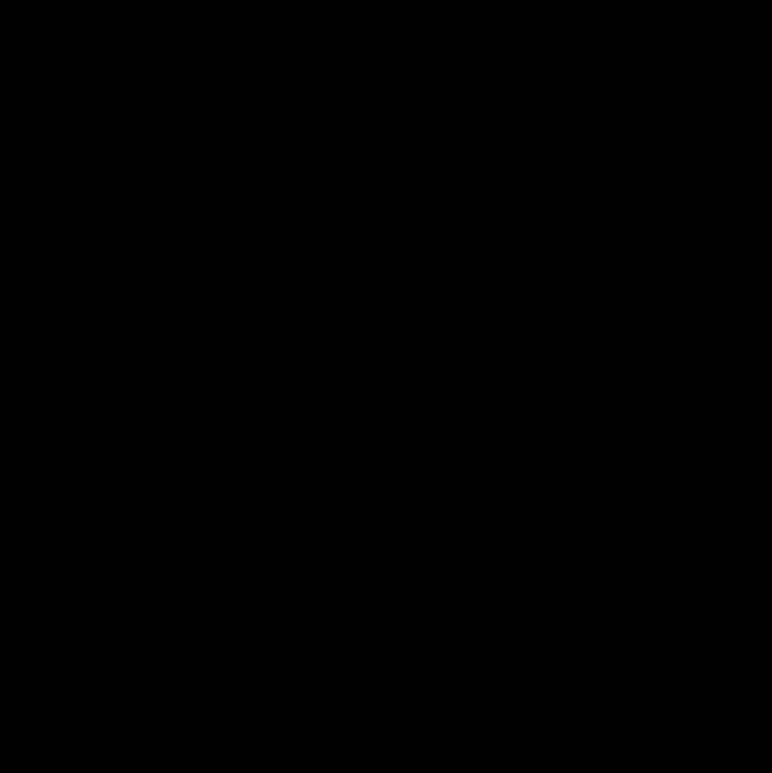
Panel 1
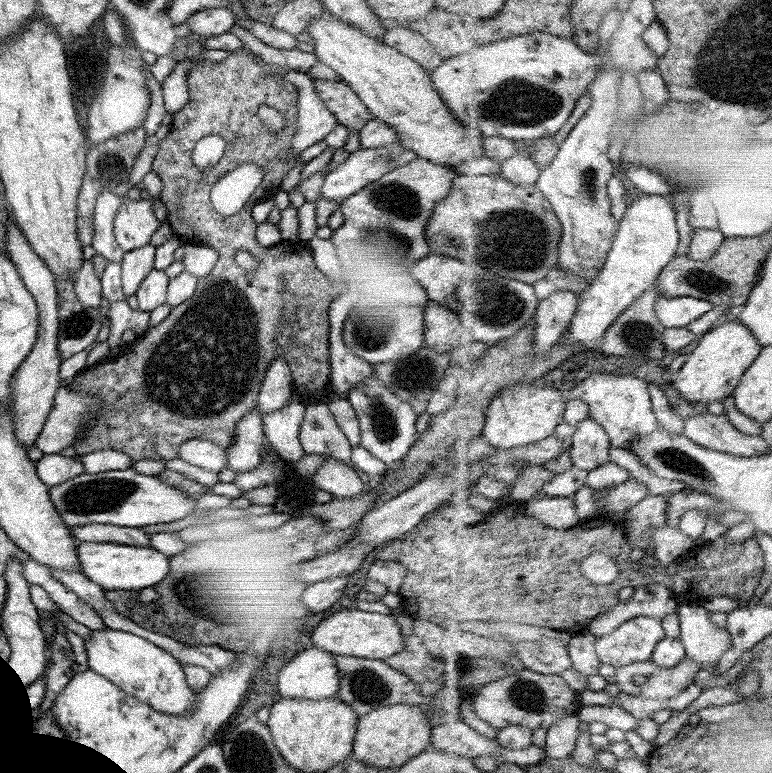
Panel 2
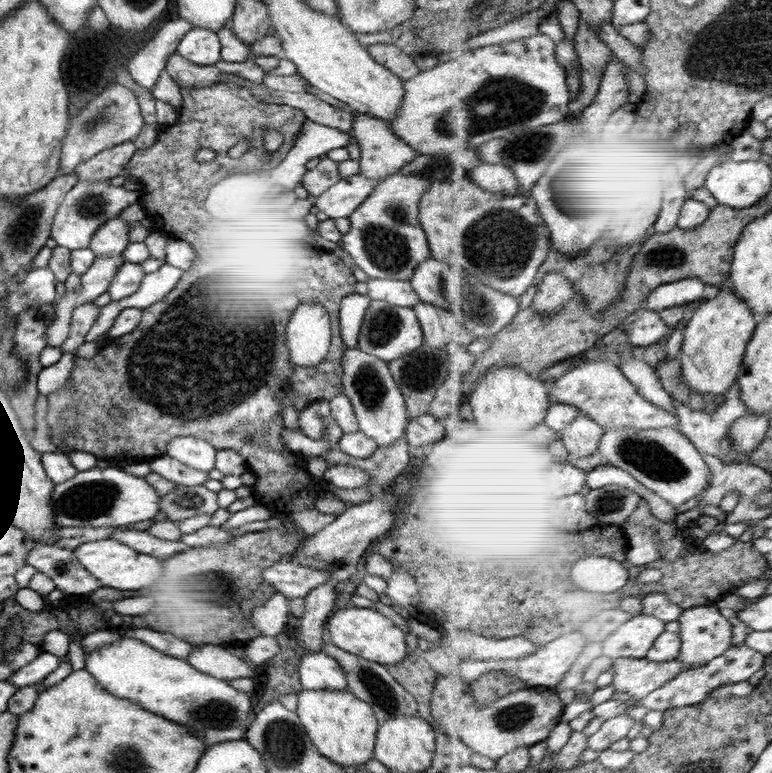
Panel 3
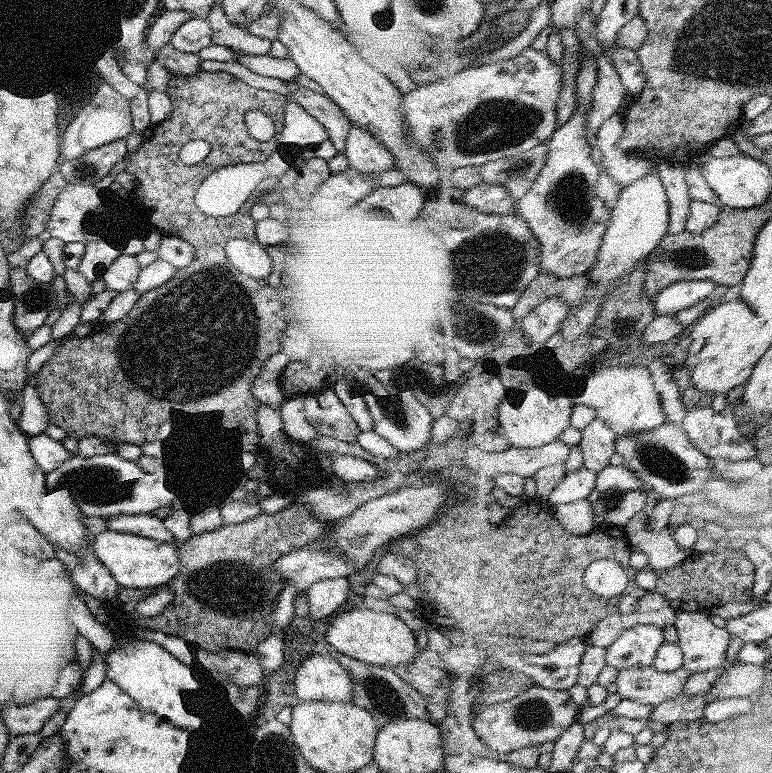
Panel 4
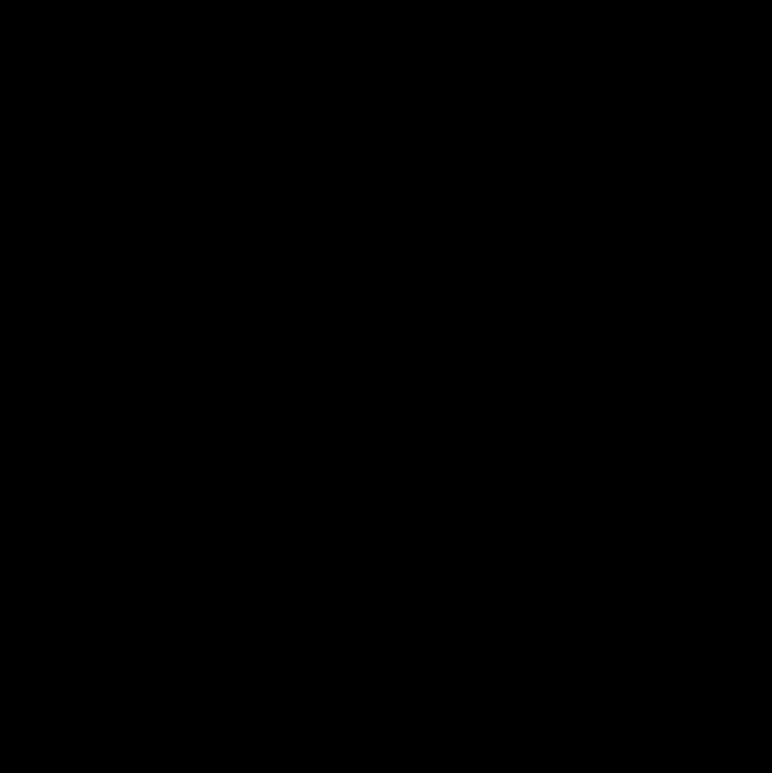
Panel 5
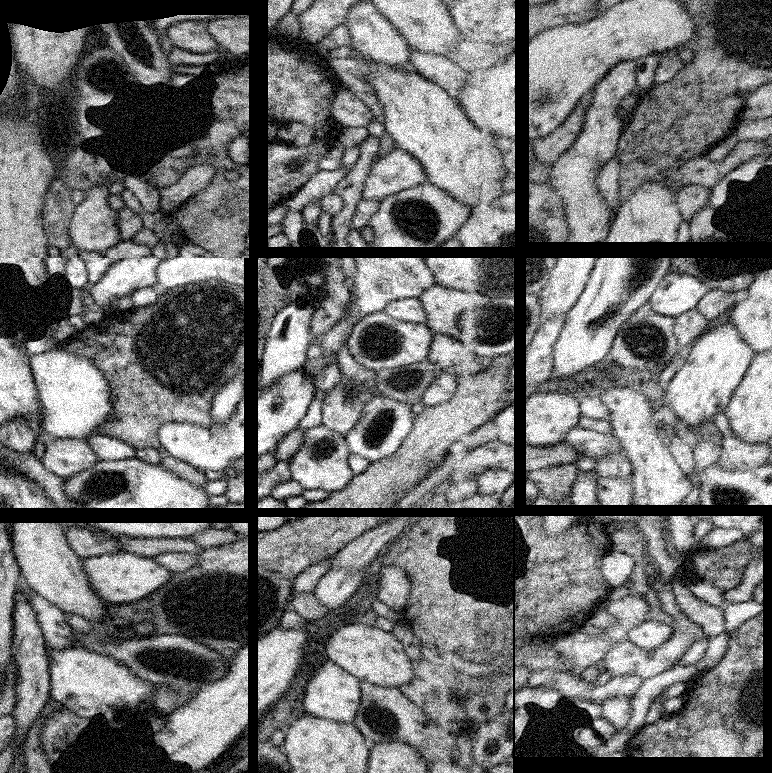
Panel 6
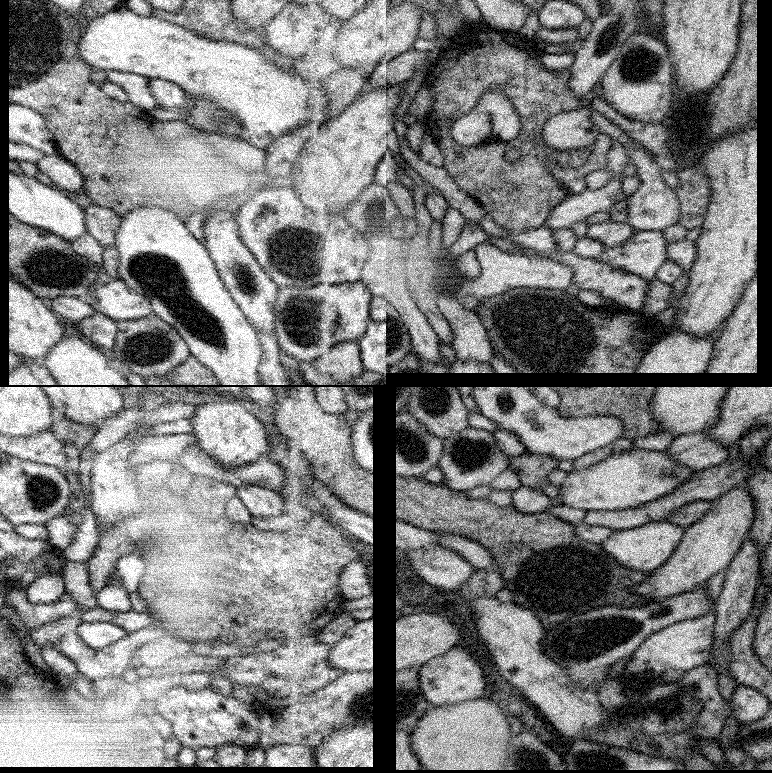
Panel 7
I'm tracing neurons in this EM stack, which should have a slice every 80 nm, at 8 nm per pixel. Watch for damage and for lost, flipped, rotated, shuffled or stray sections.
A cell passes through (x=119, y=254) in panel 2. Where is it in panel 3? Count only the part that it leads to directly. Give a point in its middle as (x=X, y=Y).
(x=86, y=206)

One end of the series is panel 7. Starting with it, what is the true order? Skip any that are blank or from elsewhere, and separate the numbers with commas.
7, 6, 2, 4, 3

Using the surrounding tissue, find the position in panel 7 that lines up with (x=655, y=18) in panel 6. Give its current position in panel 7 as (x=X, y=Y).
(x=130, y=37)

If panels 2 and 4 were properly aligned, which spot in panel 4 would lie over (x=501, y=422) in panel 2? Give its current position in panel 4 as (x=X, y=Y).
(x=517, y=427)

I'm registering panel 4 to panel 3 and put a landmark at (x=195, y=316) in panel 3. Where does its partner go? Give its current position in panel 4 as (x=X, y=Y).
(x=182, y=310)

